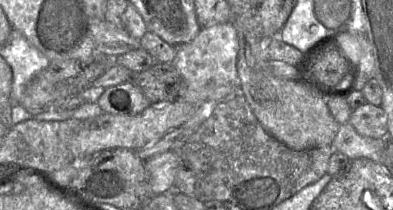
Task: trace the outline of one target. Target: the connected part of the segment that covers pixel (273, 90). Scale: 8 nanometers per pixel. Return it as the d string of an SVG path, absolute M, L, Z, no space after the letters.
M234 26L239 44L239 93L245 97L257 120L269 134L292 150L329 147L338 132L339 124L330 113L325 98L305 84L281 79L272 73L263 43L273 38L251 37L248 32Z

